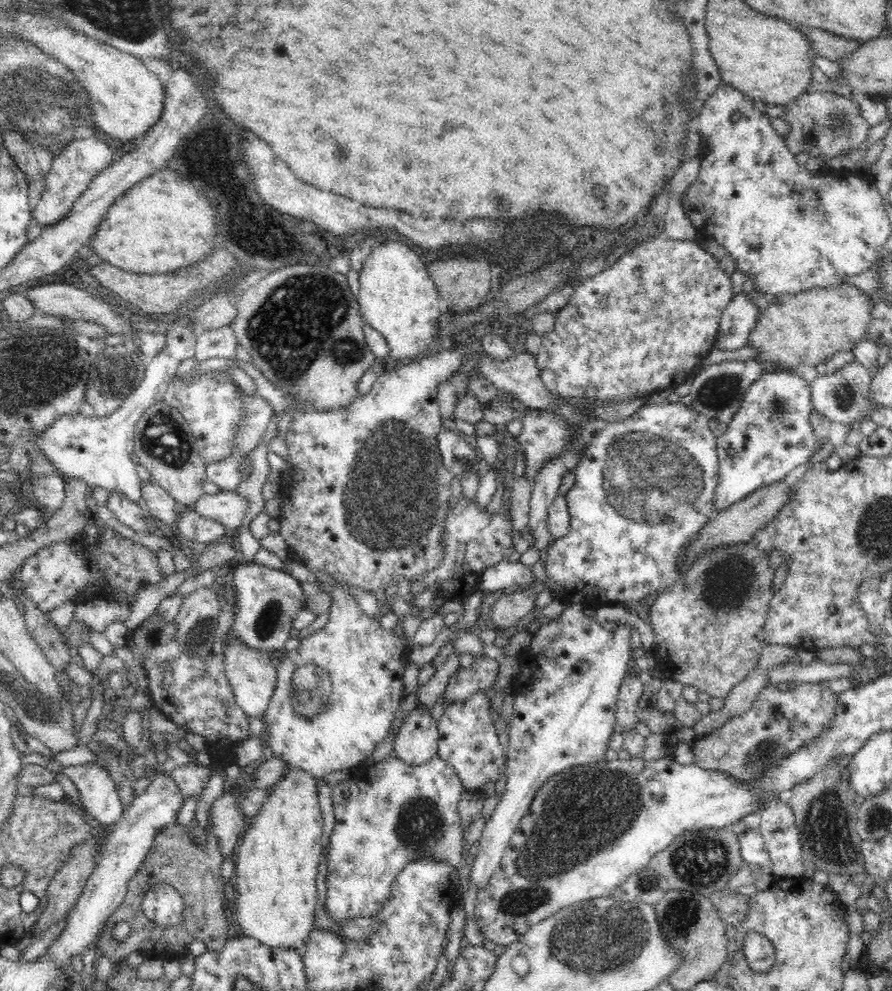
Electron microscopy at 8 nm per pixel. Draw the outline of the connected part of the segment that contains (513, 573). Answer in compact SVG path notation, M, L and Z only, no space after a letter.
M507 561L500 562L496 566L490 566L481 574L478 589L482 589L485 593L503 590L509 586L526 584L532 579L530 571L517 561L510 563Z

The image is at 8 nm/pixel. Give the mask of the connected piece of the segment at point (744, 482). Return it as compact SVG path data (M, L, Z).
M777 369L766 372L747 388L741 407L727 430L717 437L719 477L714 490L716 512L727 510L764 485L784 480L796 466L809 464L818 446L809 419L814 412L809 386L804 377L793 371Z

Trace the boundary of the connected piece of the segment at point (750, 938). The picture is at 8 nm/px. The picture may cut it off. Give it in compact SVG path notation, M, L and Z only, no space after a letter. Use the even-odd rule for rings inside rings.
M757 932L746 934L744 952L750 968L756 972L768 972L776 962L775 948L772 941Z

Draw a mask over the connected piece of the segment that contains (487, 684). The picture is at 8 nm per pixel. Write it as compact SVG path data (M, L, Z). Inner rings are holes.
M476 656L470 667L460 667L449 678L444 694L449 702L465 701L476 691L486 691L498 680L499 658Z

